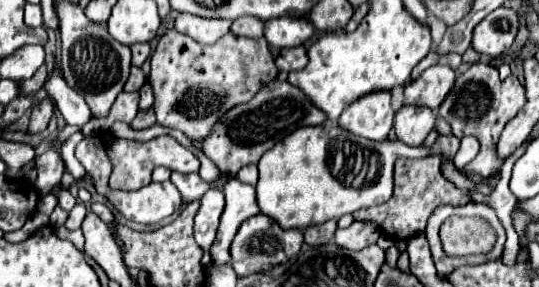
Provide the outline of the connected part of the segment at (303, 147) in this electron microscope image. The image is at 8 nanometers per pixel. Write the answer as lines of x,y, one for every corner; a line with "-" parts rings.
303,126
285,136
279,144
267,150
259,160
259,182
257,182
257,202
263,214
271,216
281,228
307,228
313,224
323,224
331,218
341,218
361,208
383,204
393,192
393,160
409,157
420,159
431,156
431,148
421,145
411,147
403,142
373,142
371,148
379,156
379,178
367,188
353,188
343,184
330,172
327,166
329,140
339,136
339,126

